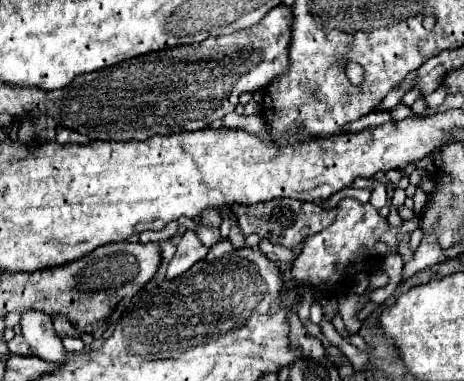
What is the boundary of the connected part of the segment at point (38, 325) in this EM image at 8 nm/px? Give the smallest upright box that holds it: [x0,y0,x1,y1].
[20,311,66,363]

